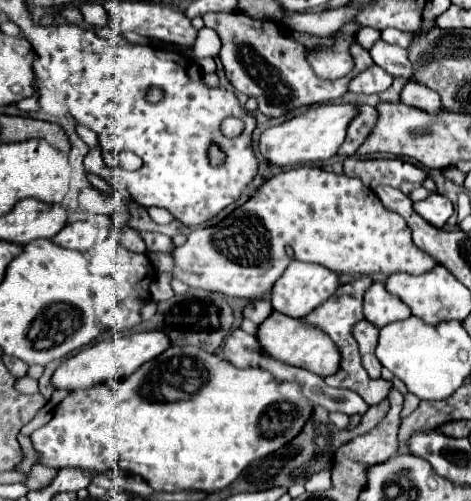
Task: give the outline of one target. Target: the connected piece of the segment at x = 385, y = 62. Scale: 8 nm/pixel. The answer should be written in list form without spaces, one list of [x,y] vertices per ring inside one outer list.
[[[380,39],[370,49],[370,55],[374,57],[374,63],[380,65],[382,69],[386,69],[392,77],[404,77],[404,79],[414,77],[412,63],[408,59],[408,49],[400,49],[396,45],[390,45]]]

